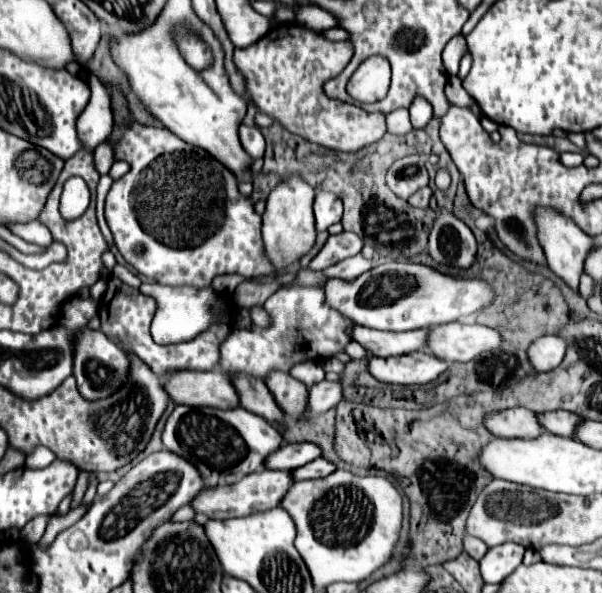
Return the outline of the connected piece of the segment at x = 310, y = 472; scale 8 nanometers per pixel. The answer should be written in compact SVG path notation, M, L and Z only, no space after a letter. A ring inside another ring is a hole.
M313 459L311 463L303 465L303 467L297 467L291 471L291 477L293 481L303 481L303 479L319 479L319 477L325 477L329 473L333 473L335 467L327 461L327 459Z

